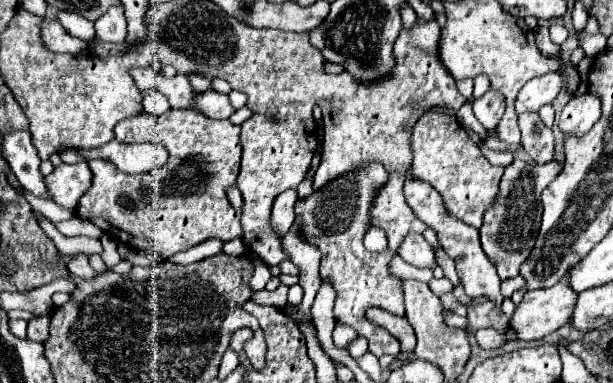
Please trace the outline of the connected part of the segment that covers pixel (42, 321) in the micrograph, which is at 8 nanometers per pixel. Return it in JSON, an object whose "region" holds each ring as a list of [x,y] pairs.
{"region":[[[51,311],[48,314],[44,314],[44,316],[40,316],[40,318],[36,318],[36,320],[32,320],[30,324],[28,324],[28,340],[36,340],[36,342],[40,342],[40,344],[44,344],[46,340],[49,338],[49,324],[50,318],[52,317],[54,311]]]}

